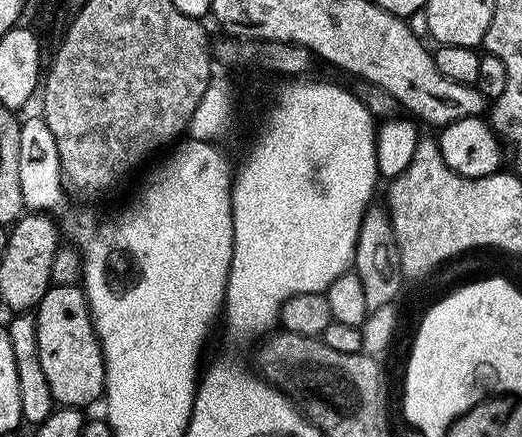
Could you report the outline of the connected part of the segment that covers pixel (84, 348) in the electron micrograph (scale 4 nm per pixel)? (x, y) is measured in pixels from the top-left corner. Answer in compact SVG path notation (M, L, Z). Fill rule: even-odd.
M82 285L54 286L45 292L33 311L37 328L37 356L41 356L41 369L45 371L45 380L49 383L49 392L53 392L53 400L60 407L74 406L88 408L105 394L105 364L103 349L99 337L95 334L95 325L91 319L91 309L87 297L83 294Z

